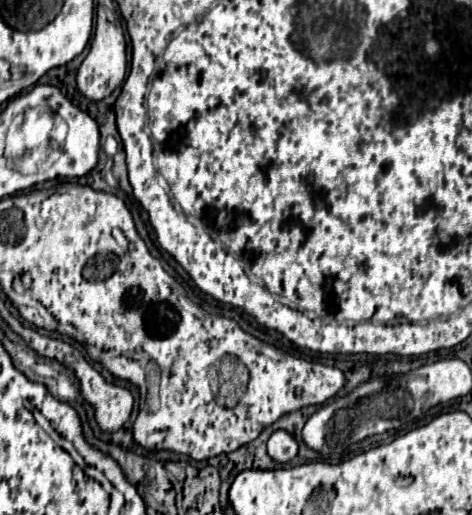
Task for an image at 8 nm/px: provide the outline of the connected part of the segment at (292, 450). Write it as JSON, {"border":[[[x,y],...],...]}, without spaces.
{"border":[[[274,431],[268,441],[268,455],[276,463],[290,463],[298,453],[298,443],[286,431]]]}

